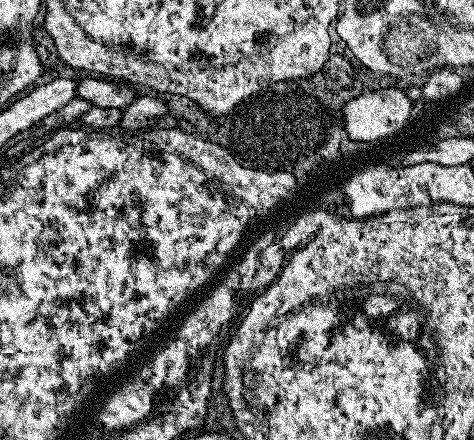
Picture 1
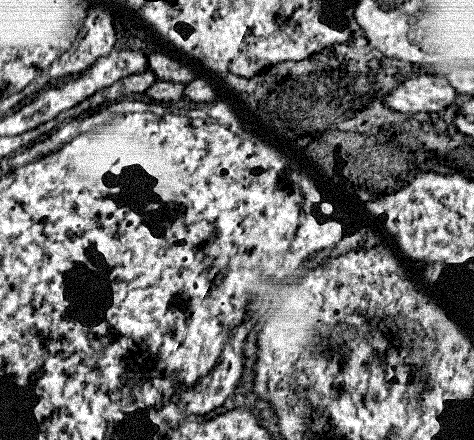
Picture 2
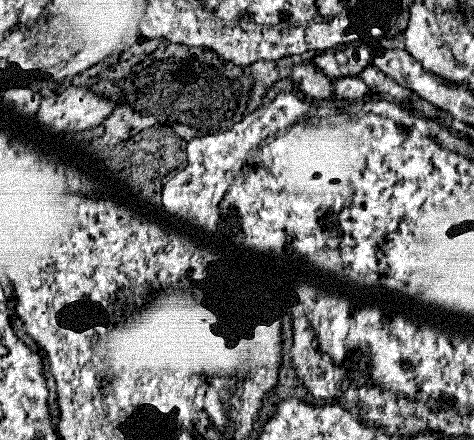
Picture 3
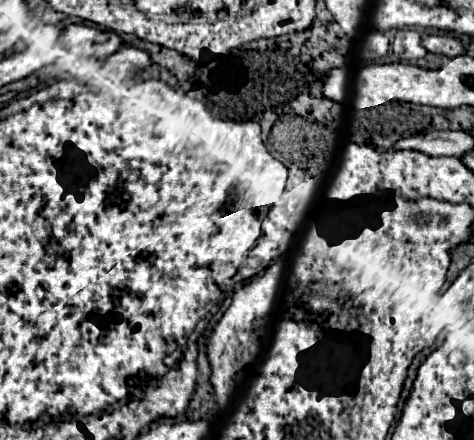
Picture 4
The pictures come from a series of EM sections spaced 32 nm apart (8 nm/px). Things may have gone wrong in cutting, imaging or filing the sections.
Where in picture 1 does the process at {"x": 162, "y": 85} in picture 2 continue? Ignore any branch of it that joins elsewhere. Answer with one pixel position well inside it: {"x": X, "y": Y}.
{"x": 97, "y": 117}

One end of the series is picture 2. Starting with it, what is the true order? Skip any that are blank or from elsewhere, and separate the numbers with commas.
2, 3, 4, 1

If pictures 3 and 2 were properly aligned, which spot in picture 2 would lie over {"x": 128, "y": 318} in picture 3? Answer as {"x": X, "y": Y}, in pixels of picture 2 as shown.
{"x": 407, "y": 339}

